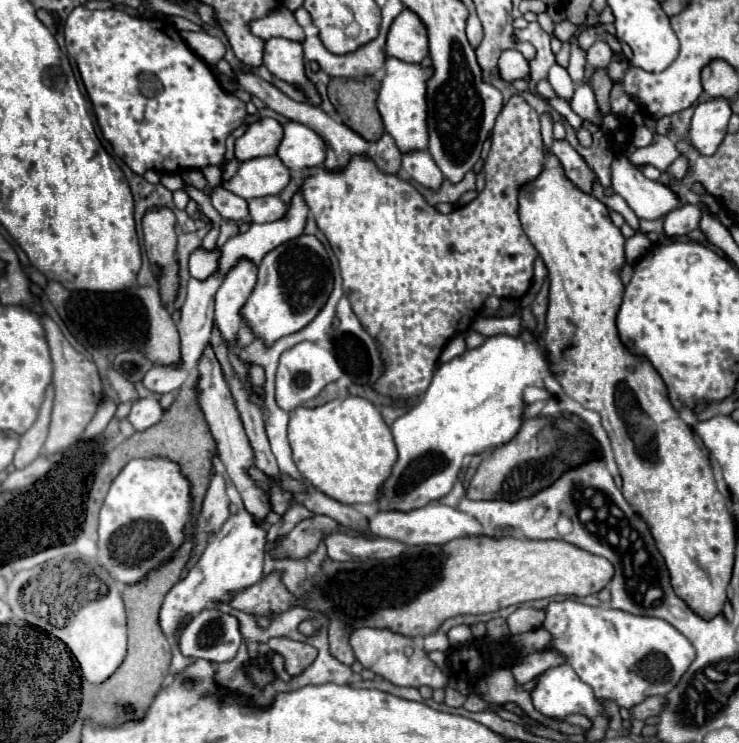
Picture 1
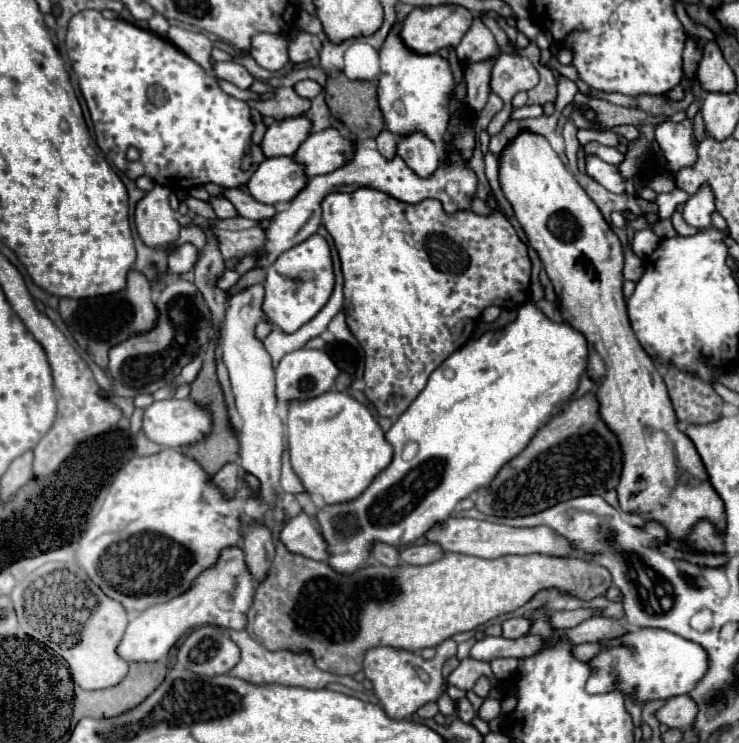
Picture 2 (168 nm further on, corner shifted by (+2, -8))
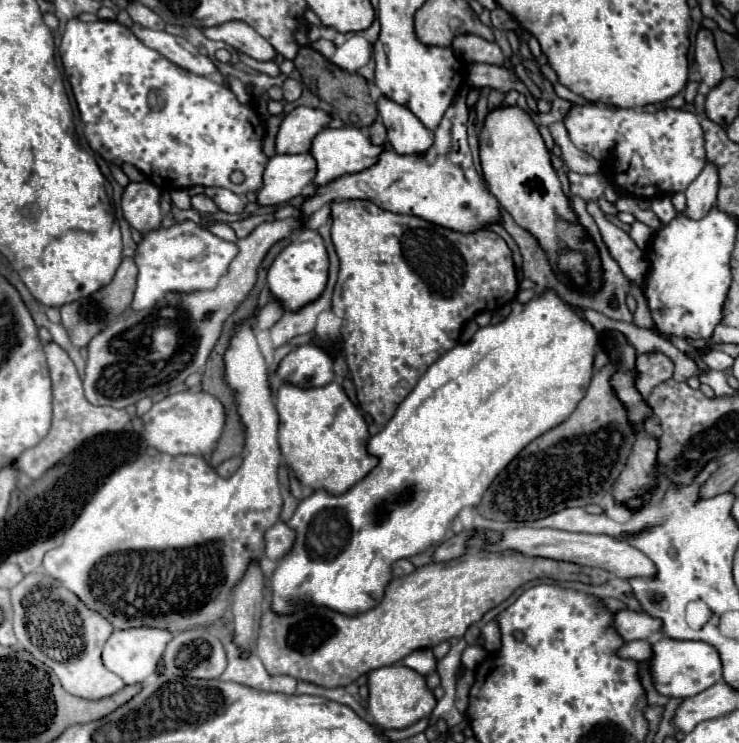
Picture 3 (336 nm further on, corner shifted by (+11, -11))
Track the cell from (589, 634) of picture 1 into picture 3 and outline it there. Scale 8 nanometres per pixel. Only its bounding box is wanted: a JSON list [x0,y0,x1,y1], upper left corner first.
[651,637,721,699]

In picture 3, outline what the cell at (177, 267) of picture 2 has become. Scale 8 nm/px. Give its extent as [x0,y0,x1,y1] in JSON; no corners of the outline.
[131,219,237,311]

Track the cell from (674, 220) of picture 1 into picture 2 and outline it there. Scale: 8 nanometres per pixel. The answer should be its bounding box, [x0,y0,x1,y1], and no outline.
[682,186,716,228]

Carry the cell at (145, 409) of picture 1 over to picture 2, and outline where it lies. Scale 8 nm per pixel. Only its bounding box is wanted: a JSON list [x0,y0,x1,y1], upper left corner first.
[142,398,210,448]

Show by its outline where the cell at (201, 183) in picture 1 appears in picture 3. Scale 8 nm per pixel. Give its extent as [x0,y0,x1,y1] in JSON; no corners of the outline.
[205,187,245,213]

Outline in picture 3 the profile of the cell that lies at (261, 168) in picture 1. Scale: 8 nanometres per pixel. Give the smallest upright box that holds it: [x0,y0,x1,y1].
[257,153,317,205]

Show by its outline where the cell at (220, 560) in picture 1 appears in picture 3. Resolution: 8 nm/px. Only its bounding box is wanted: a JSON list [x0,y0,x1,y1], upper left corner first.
[103,627,171,685]

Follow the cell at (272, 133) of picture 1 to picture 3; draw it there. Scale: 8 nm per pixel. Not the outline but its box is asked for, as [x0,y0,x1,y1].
[277,107,331,153]

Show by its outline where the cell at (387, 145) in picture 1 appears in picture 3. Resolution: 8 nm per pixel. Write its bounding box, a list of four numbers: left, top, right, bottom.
[369,121,387,145]

